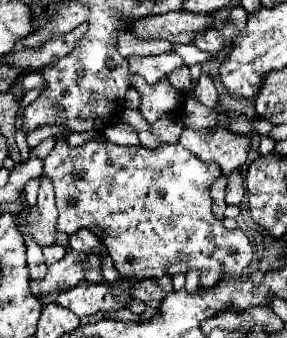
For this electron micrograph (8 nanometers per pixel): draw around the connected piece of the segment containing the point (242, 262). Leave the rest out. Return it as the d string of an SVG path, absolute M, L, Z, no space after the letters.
M59 139L57 141L57 145L53 147L53 151L45 157L45 167L43 167L43 173L51 179L51 183L53 183L53 189L55 189L55 201L57 201L57 211L59 211L59 219L57 219L57 229L59 231L65 231L65 233L75 233L77 229L89 229L91 233L95 233L101 241L103 241L103 245L107 247L107 251L109 251L109 255L111 255L111 259L113 259L113 263L115 263L115 267L117 267L117 271L125 277L125 281L121 283L121 285L109 285L109 283L105 283L105 281L101 281L101 283L81 283L81 285L75 285L73 289L69 289L69 291L65 291L65 293L61 293L59 297L57 297L57 303L61 305L61 307L65 307L65 309L71 309L77 317L89 317L89 315L93 315L93 313L97 313L97 311L115 311L115 309L121 309L121 299L129 299L129 289L125 289L131 281L141 281L141 279L145 279L145 277L163 277L163 275L169 275L169 277L173 277L173 275L177 275L177 273L187 273L187 271L191 271L191 269L199 269L201 271L201 285L215 285L217 281L219 281L219 277L223 277L223 275L243 275L243 273L247 273L247 269L249 269L249 265L251 265L251 257L253 257L253 247L251 247L251 243L249 243L249 239L247 239L247 235L241 231L241 229L233 229L233 231L229 231L229 229L225 229L223 227L223 223L221 223L221 219L217 219L213 213L211 213L211 195L209 195L209 189L211 189L211 185L213 185L213 181L221 175L221 169L219 169L219 165L217 163L205 163L205 161L201 161L195 153L191 153L189 149L185 149L181 143L175 143L175 145L161 145L161 147L157 147L157 149L145 149L145 147L121 147L121 145L113 145L113 143L103 143L103 141L97 141L97 139L93 139L93 141L89 141L89 143L85 143L83 147L69 147L63 139Z

